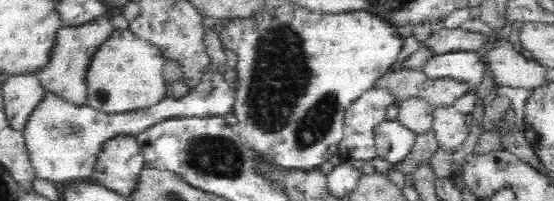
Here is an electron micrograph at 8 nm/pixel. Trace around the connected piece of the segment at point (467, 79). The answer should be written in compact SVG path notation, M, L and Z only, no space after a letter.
M445 52L431 57L424 70L431 79L453 79L465 85L465 92L477 92L486 65L478 52Z

